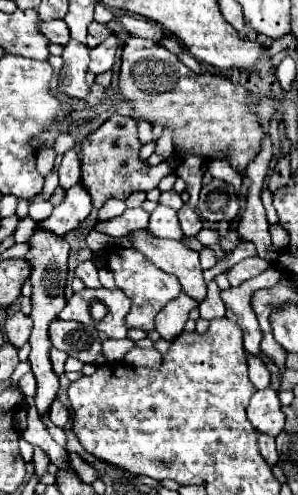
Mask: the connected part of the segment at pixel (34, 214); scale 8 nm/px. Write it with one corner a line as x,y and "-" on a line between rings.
37,202
37,204
29,206
29,216
35,222
43,222
47,216
51,216
51,212
53,212
53,204
49,204
49,202

